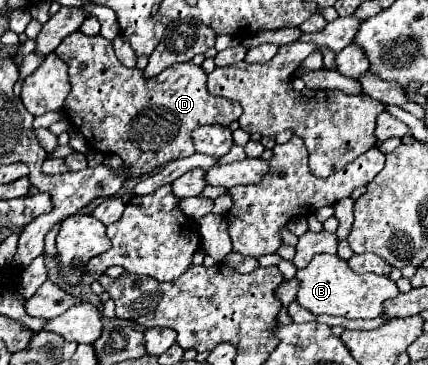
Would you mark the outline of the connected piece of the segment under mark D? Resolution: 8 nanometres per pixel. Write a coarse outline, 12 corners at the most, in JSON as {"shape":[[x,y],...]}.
{"shape":[[81,31],[63,111],[89,147],[131,179],[195,153],[199,125],[241,105],[205,71],[175,63],[143,79],[111,41]]}

